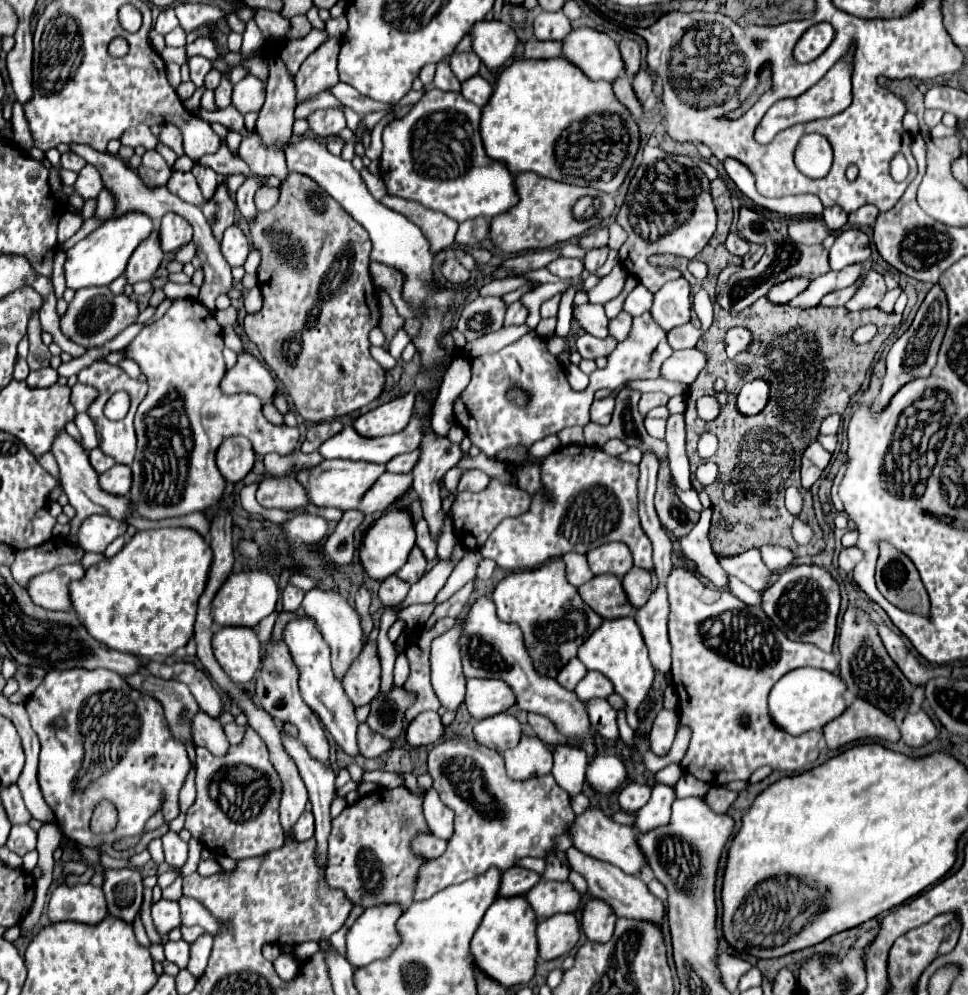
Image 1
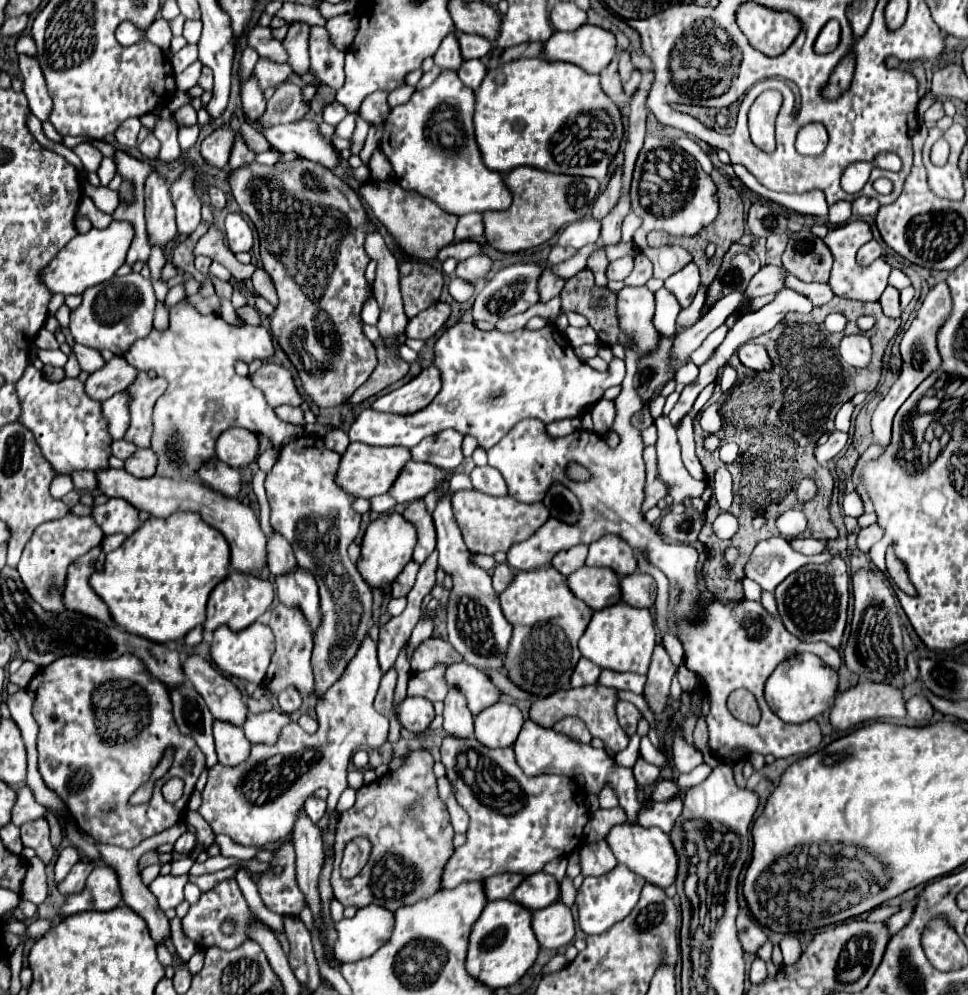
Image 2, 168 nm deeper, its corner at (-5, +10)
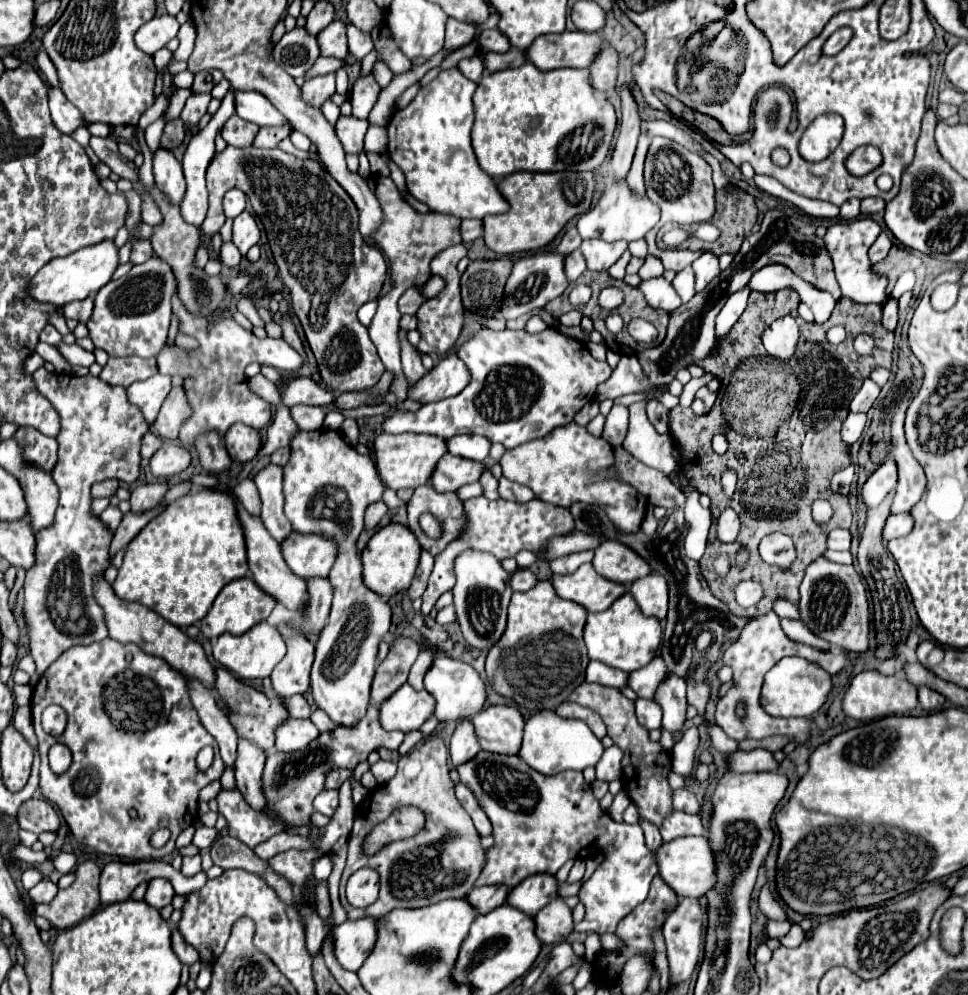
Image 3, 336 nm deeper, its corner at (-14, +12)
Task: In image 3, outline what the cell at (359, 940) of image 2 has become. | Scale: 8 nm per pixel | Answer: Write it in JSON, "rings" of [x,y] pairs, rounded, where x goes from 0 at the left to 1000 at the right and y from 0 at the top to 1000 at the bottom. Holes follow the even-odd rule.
{"rings":[[[388,923],[357,925],[345,933],[345,959],[353,973],[368,977],[388,947]]]}

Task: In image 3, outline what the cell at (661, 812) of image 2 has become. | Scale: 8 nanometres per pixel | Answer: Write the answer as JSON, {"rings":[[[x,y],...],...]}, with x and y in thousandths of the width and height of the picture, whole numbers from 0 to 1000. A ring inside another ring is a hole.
{"rings":[[[696,814],[682,830],[682,838],[686,844],[696,844],[700,840],[723,840],[727,838],[727,830],[721,820]]]}

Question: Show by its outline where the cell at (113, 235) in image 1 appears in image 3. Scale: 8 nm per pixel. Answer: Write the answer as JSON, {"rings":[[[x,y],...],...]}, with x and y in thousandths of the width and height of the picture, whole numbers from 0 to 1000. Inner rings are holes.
{"rings":[[[105,241],[103,245],[83,249],[83,253],[74,253],[66,259],[52,261],[31,283],[31,297],[39,304],[52,304],[58,310],[74,302],[87,302],[91,297],[99,297],[99,293],[116,281],[118,271],[122,269],[122,247],[118,241]]]}

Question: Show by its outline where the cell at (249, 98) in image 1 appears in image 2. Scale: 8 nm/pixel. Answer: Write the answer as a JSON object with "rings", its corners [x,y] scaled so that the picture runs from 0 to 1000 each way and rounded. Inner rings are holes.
{"rings":[[[265,60],[265,64],[263,64],[263,78],[268,80],[270,90],[290,84],[290,80],[296,80],[301,74],[303,74],[301,66],[288,66],[288,64],[282,64],[276,60]]]}

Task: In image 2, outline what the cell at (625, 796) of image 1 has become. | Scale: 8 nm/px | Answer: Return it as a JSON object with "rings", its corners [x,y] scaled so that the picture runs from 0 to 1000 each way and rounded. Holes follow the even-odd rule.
{"rings":[[[683,784],[683,786],[677,788],[677,792],[675,792],[675,796],[673,796],[673,802],[675,802],[677,806],[689,806],[689,804],[693,804],[693,802],[699,802],[701,798],[704,798],[704,794],[701,794],[701,790],[699,790],[697,786]]]}

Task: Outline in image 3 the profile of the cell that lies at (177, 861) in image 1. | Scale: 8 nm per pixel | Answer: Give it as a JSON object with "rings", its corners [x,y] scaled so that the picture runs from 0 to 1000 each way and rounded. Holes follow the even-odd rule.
{"rings":[[[209,830],[209,832],[202,834],[202,838],[200,838],[200,842],[198,842],[198,848],[202,848],[207,854],[211,854],[211,852],[217,852],[217,848],[221,846],[223,840],[225,840],[223,832],[213,832],[213,830]]]}

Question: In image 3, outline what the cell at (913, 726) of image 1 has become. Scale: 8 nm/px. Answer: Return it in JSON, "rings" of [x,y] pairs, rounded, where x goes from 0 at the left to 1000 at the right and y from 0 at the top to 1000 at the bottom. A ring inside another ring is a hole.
{"rings":[[[950,689],[948,691],[948,706],[950,706],[950,710],[952,710],[955,716],[969,716],[969,714],[975,712],[977,702],[971,699],[969,695],[957,691],[957,689]]]}

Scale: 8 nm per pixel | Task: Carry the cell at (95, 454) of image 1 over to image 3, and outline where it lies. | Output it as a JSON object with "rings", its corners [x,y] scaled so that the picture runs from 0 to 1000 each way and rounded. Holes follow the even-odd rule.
{"rings":[[[155,432],[147,438],[147,450],[145,450],[145,456],[147,456],[147,460],[155,460],[163,450],[167,448],[167,442],[163,440],[163,438],[159,438]]]}

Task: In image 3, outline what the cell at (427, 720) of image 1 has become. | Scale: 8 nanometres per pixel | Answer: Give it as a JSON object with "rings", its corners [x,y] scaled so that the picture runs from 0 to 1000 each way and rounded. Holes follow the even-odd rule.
{"rings":[[[417,687],[393,710],[393,726],[399,734],[432,734],[444,720],[450,706],[442,695]]]}

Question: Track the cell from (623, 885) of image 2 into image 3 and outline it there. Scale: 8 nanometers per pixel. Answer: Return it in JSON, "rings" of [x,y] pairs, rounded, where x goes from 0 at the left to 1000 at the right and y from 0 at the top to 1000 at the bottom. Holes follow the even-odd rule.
{"rings":[[[500,754],[471,774],[475,786],[488,794],[496,812],[508,826],[510,850],[502,854],[500,872],[492,890],[523,888],[525,892],[531,892],[550,878],[574,878],[585,864],[605,862],[610,856],[620,854],[624,864],[602,887],[597,898],[605,921],[595,935],[616,939],[634,937],[638,927],[667,905],[680,872],[665,846],[663,832],[659,828],[636,828],[622,816],[601,776],[583,774],[574,780],[562,780],[548,772],[537,760]]]}

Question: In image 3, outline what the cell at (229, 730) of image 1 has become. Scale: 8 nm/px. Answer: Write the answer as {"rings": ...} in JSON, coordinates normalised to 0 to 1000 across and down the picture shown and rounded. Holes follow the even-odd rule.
{"rings":[[[298,722],[289,732],[285,732],[285,754],[291,756],[304,756],[310,752],[316,752],[326,740],[329,732],[320,726],[320,722]]]}

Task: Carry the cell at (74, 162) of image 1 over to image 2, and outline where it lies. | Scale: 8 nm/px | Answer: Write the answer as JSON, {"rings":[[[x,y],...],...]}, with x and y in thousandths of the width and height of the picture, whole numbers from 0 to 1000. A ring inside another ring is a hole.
{"rings":[[[86,143],[86,145],[77,147],[75,153],[84,159],[84,163],[86,163],[86,167],[88,167],[90,173],[100,173],[100,169],[102,169],[102,165],[106,161],[106,155],[98,147]]]}

